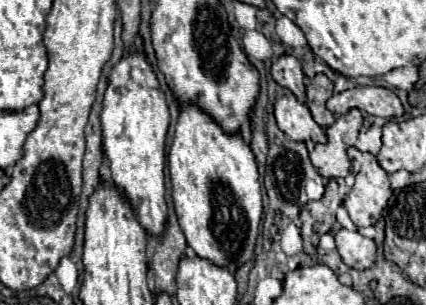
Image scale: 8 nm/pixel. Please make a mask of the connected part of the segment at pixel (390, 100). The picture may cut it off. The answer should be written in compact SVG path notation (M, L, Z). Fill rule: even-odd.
M358 86L340 94L334 94L328 102L326 102L328 110L336 116L346 114L352 108L364 110L372 116L380 116L380 118L398 118L404 114L402 102L398 100L398 96L388 90L388 88L378 88L378 86Z

